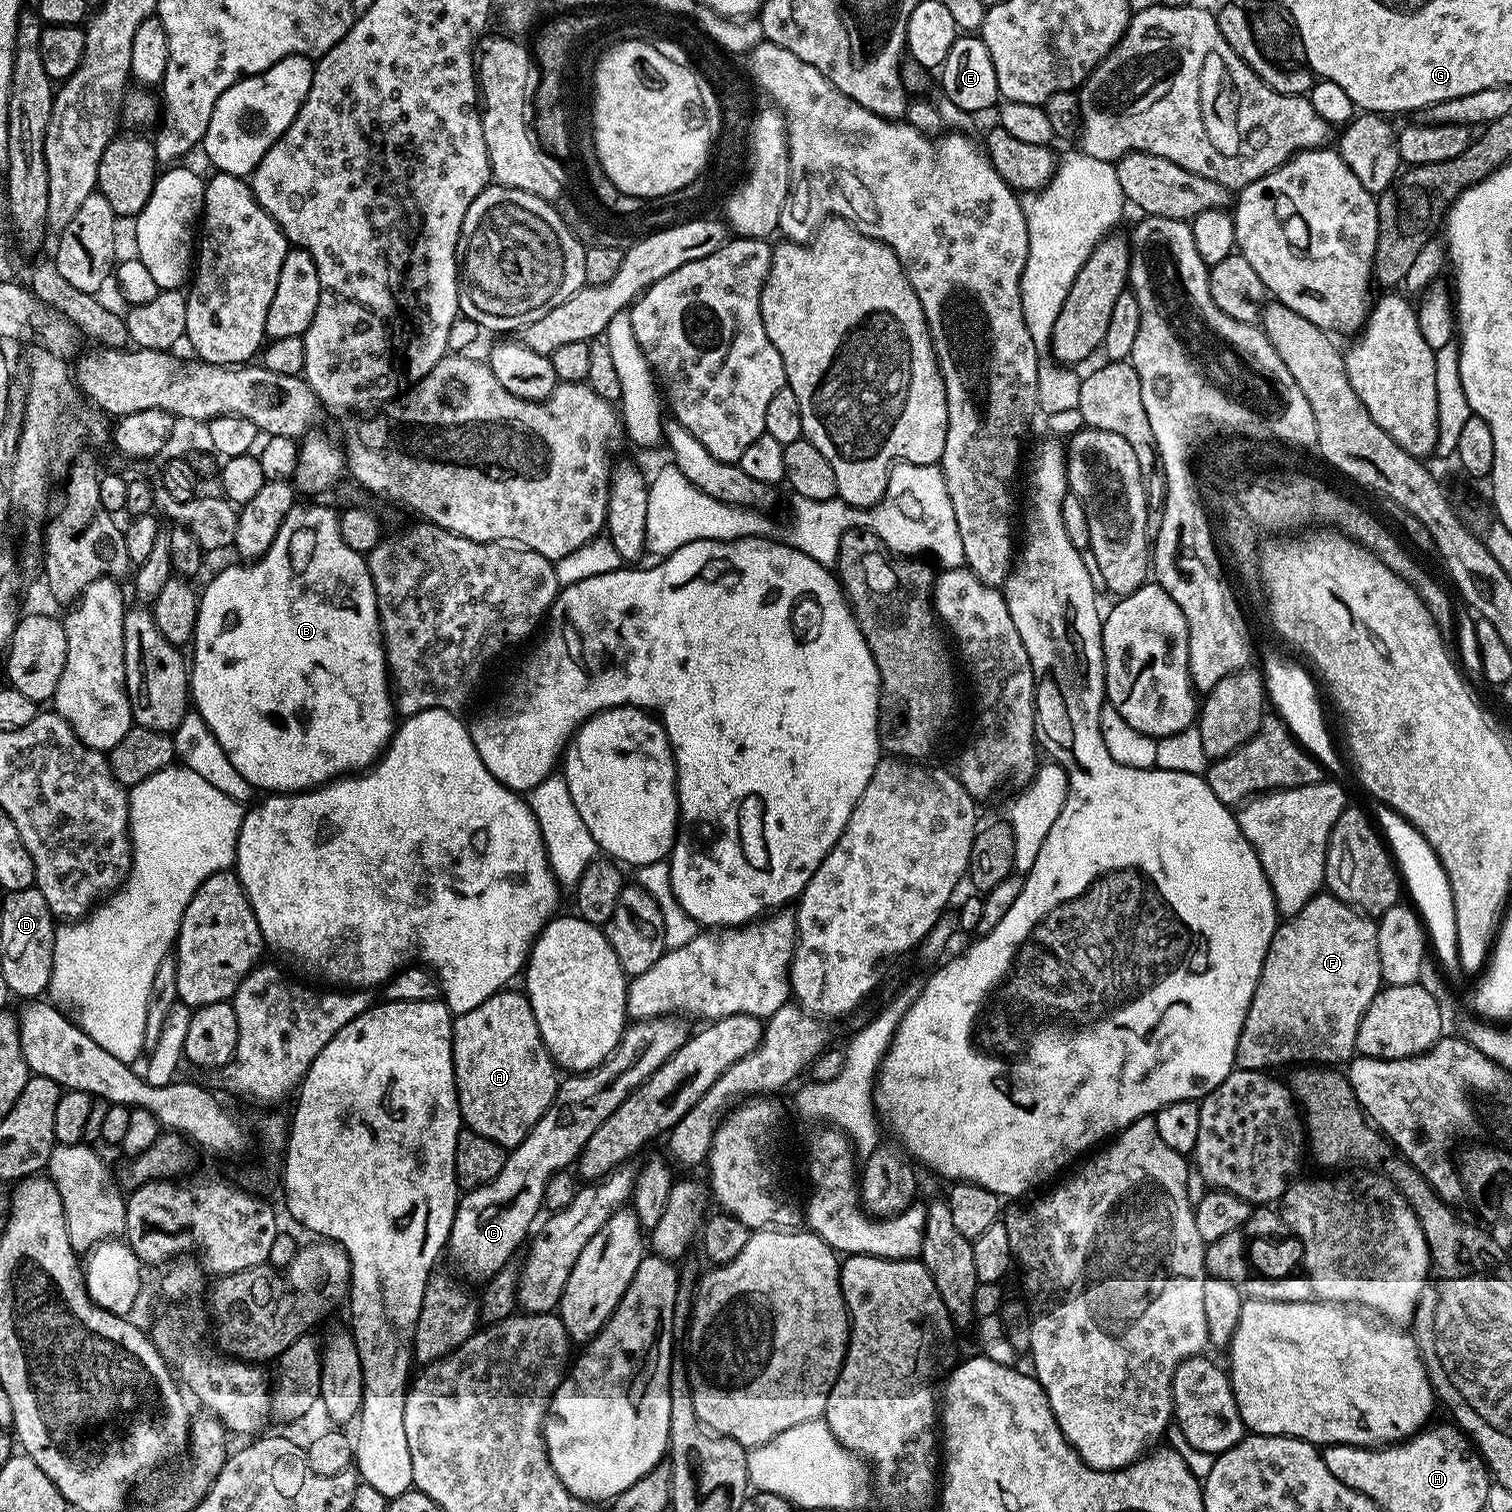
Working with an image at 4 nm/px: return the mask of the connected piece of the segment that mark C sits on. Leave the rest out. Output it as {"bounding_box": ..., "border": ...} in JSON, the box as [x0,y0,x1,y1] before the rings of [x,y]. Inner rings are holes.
{"bounding_box":[448,1016,690,1282],"border":[[[675,1016],[637,1020],[624,1029],[620,1045],[597,1068],[569,1075],[559,1081],[551,1106],[538,1118],[521,1144],[508,1152],[502,1170],[490,1182],[465,1191],[459,1197],[448,1235],[449,1256],[472,1280],[487,1282],[498,1270],[509,1267],[518,1244],[533,1231],[536,1215],[542,1212],[544,1187],[553,1173],[575,1165],[594,1130],[622,1106],[630,1093],[670,1054],[679,1050],[690,1035],[689,1021]],[[572,1164],[572,1165],[568,1165]],[[529,1231],[529,1232],[528,1232]]]}

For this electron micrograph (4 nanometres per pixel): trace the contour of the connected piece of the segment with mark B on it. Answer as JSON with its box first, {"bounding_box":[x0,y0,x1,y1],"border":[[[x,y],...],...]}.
{"bounding_box":[190,502,394,794],"border":[[[298,502],[286,514],[274,538],[274,542],[264,556],[251,562],[235,562],[224,568],[199,593],[200,605],[194,634],[190,645],[190,704],[206,722],[206,726],[218,738],[218,746],[226,750],[226,758],[234,762],[234,770],[252,784],[253,789],[264,794],[287,794],[306,792],[318,788],[329,780],[343,778],[349,774],[359,774],[372,767],[392,739],[394,723],[394,692],[390,687],[388,663],[384,657],[384,640],[380,636],[380,619],[374,594],[374,582],[370,578],[367,559],[361,553],[350,550],[342,542],[340,518],[337,509],[327,508],[320,502]]]}

